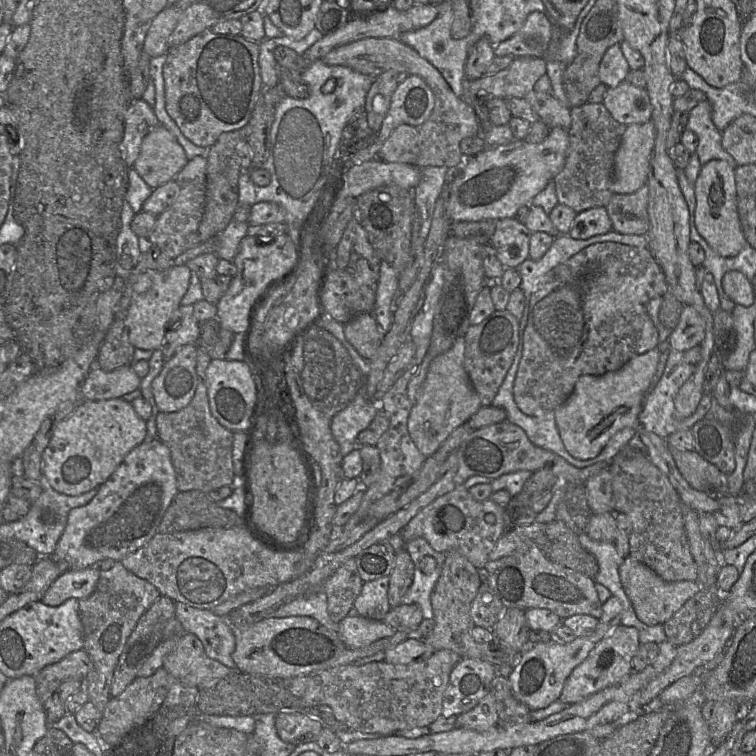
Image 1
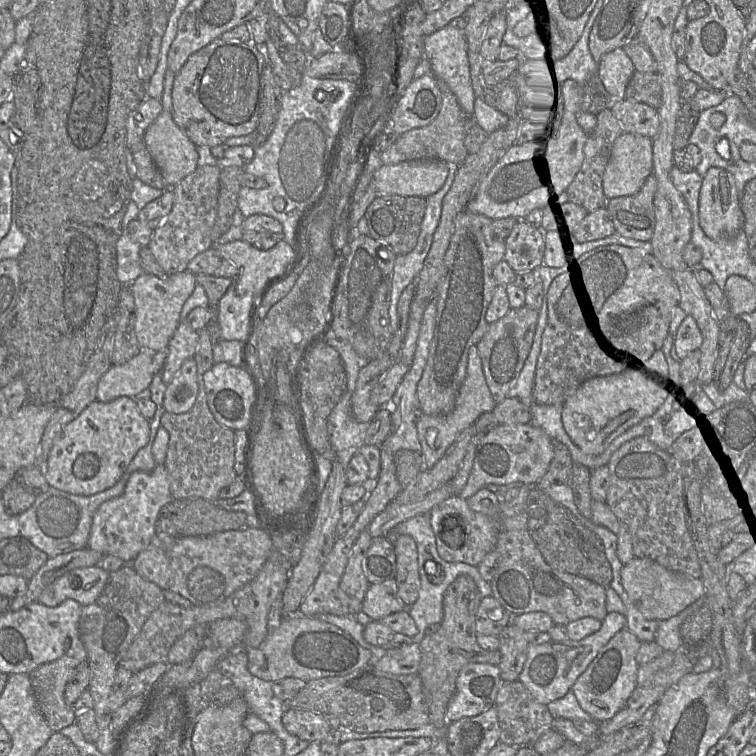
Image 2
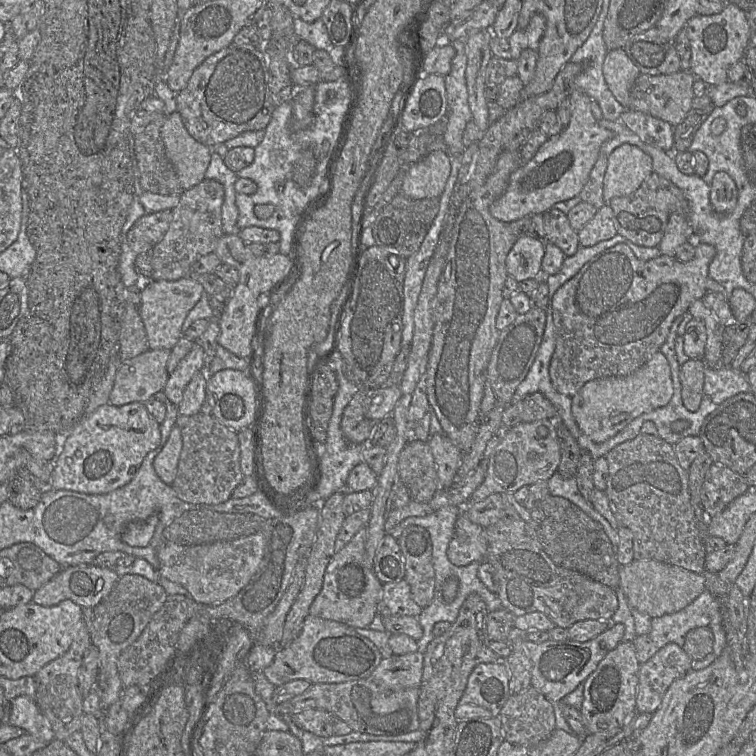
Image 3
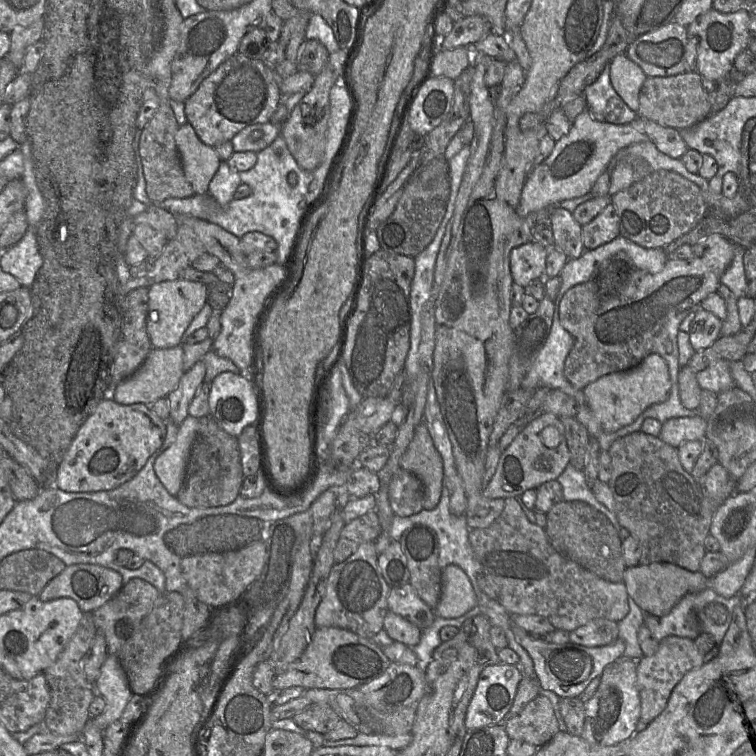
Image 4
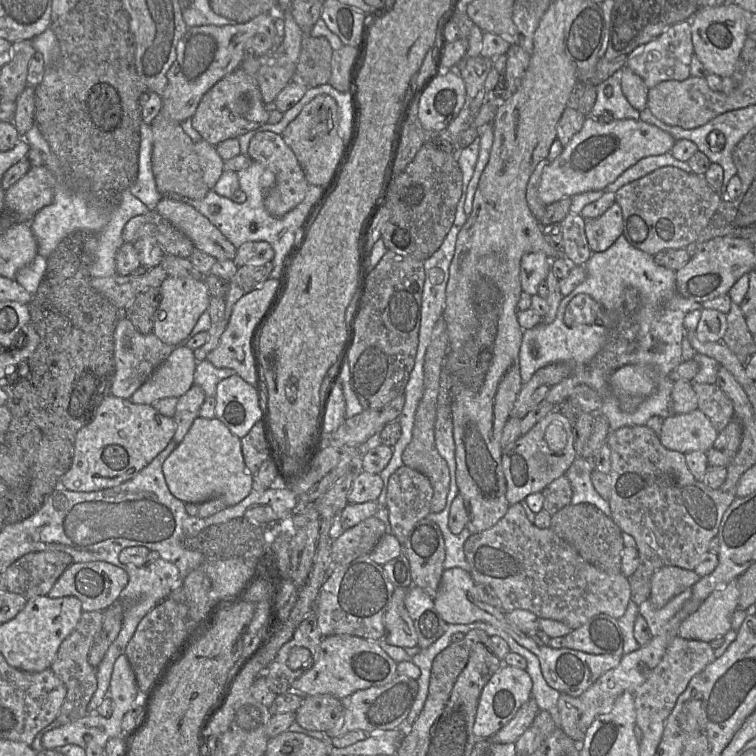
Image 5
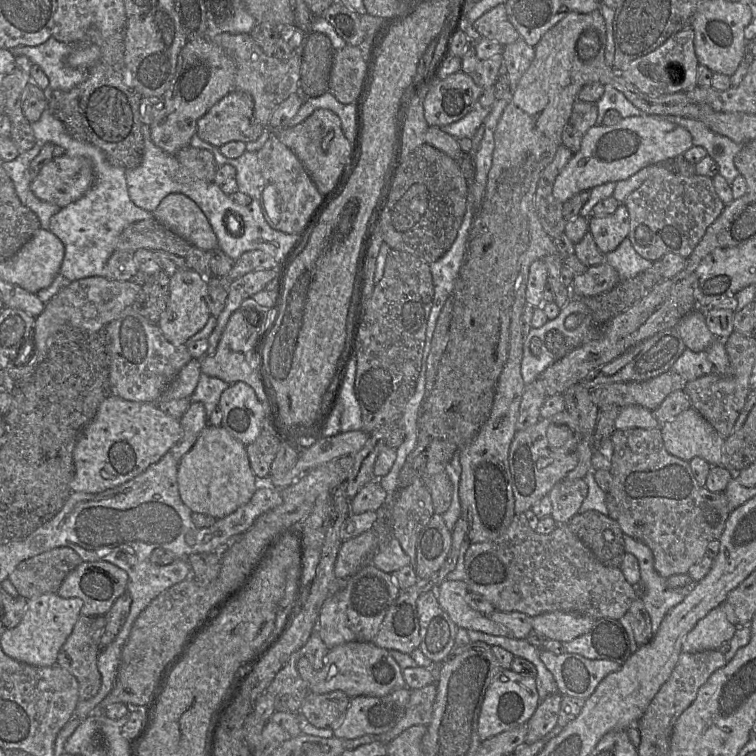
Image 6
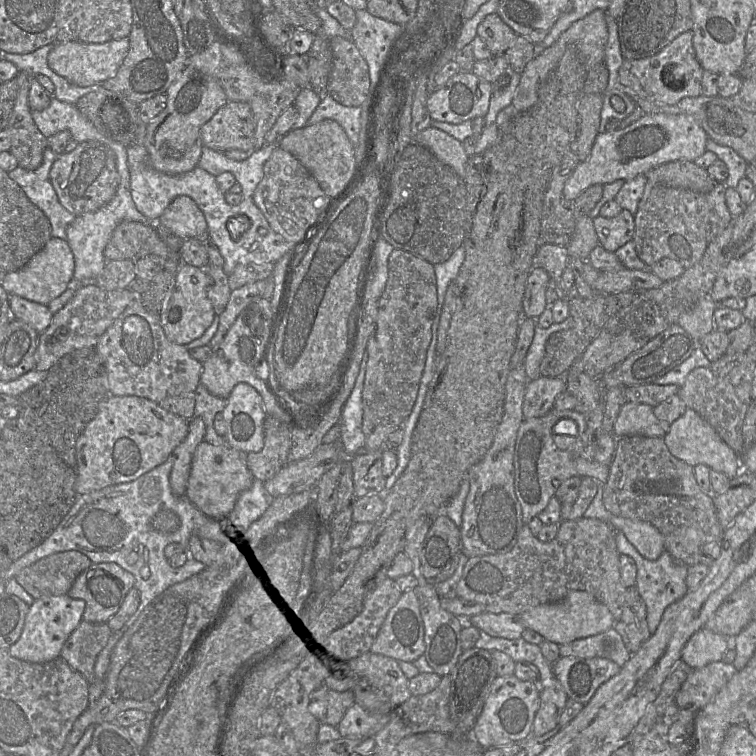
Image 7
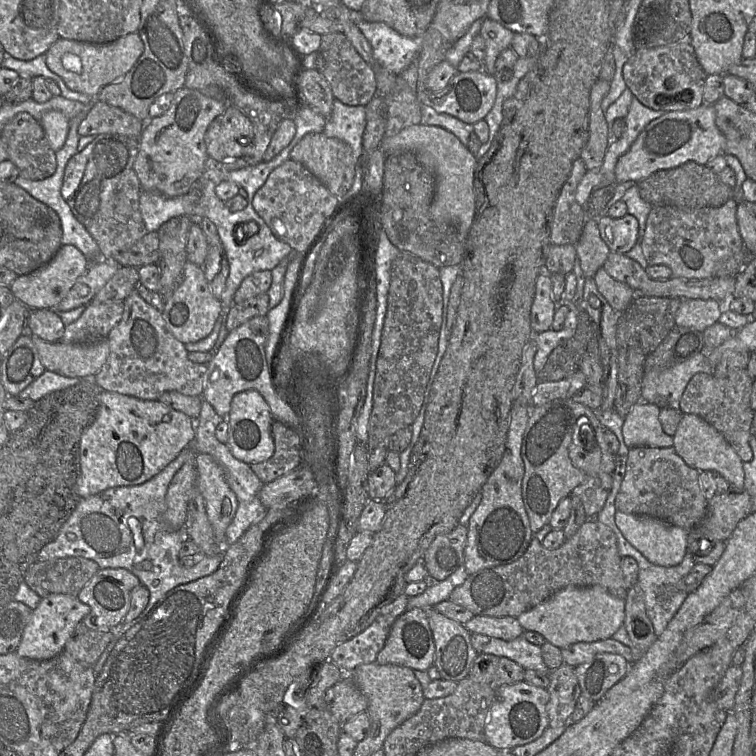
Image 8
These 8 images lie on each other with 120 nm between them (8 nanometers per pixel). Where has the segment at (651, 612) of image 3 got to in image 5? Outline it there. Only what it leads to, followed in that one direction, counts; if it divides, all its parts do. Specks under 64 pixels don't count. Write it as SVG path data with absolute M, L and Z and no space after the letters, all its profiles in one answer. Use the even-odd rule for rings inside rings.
M674 566L662 567L652 576L649 600L654 608L660 609L675 596L692 588L700 579L694 570Z

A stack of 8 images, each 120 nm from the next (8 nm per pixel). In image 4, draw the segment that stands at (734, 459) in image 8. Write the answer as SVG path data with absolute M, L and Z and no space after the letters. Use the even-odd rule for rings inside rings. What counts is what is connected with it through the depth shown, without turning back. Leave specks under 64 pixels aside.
M701 416L672 418L663 423L659 438L678 448L686 442L705 439L707 421Z

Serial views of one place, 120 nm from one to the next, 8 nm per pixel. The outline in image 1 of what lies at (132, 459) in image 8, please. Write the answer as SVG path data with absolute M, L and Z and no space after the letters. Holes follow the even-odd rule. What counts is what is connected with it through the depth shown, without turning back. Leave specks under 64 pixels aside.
M122 398L82 400L76 409L55 428L42 454L43 482L46 487L68 496L79 496L104 483L121 464L125 456L146 437L146 421L138 416L130 402Z

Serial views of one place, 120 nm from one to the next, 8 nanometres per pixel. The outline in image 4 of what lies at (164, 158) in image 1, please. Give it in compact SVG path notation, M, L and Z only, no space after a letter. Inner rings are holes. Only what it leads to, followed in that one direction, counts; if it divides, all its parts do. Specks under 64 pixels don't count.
M188 122L178 128L175 142L184 175L195 194L207 193L221 161L215 148L203 143Z

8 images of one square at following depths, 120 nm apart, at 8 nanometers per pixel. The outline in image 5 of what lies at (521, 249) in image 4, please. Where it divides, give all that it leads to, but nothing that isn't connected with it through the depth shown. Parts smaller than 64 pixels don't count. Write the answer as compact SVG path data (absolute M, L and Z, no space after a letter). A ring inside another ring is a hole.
M542 252L525 254L520 262L522 291L530 296L537 295L538 286L545 281L551 269L551 260Z

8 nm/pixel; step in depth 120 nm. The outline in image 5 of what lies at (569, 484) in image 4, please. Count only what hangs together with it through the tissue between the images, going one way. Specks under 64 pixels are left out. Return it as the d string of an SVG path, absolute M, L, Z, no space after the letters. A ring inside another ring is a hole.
M578 456L565 473L573 490L571 504L589 503L600 509L607 517L611 517L609 501L602 498L592 483L594 461L588 457Z

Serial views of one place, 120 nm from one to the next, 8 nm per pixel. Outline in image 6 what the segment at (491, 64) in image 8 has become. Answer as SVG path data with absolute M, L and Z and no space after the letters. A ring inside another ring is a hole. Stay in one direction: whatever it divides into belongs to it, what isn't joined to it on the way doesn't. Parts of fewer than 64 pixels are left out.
M499 4L479 17L473 26L485 38L505 46L516 42L520 35L507 17L505 4Z

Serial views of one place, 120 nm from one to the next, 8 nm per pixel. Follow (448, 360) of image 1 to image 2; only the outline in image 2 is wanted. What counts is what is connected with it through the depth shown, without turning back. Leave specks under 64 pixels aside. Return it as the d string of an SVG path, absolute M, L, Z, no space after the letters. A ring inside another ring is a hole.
M472 347L469 351L467 374L459 389L453 411L447 415L423 414L417 422L418 438L425 469L433 467L455 442L459 434L474 425L479 416L486 412L492 412L496 404L484 376L481 358L476 347Z

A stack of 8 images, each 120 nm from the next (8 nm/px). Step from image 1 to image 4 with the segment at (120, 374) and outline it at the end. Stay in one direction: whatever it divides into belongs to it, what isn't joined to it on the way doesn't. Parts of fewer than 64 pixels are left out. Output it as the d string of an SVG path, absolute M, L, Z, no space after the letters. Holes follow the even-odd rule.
M178 345L173 348L152 348L141 367L128 379L115 386L110 392L110 398L122 405L136 403L152 404L160 398L173 392L185 373L183 366L183 348Z

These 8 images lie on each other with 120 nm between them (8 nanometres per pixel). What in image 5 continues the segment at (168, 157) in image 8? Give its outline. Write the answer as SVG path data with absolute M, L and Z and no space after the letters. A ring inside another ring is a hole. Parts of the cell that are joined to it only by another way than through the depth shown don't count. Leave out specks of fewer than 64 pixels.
M263 13L245 23L223 26L204 25L187 28L176 48L176 59L167 71L168 84L162 95L160 113L181 123L191 119L203 95L219 80L240 67L245 45L256 34L274 39L274 13Z

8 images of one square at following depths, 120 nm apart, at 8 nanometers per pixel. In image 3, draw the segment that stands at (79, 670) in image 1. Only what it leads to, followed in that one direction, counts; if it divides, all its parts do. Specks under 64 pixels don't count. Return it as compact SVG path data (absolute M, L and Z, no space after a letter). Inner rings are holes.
M84 621L75 631L75 637L69 649L60 657L43 666L35 675L35 701L42 714L50 722L55 738L65 741L75 731L81 730L84 696L78 688L78 671L86 650L92 645L89 632Z

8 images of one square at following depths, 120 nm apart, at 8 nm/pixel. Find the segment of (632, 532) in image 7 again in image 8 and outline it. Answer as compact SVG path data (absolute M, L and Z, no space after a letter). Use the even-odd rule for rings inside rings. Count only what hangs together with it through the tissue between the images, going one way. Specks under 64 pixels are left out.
M618 510L615 522L626 540L653 564L676 566L687 554L688 531L681 527Z

